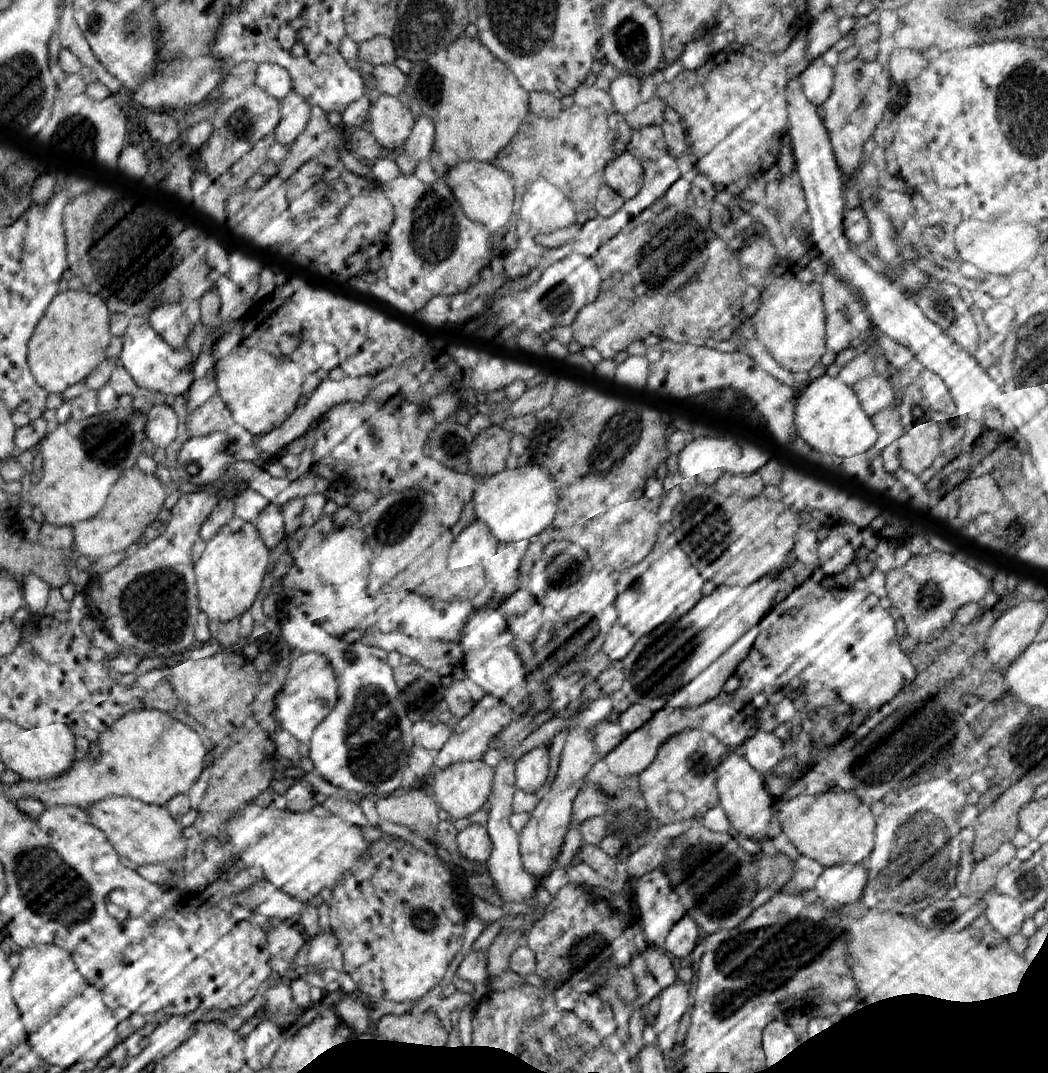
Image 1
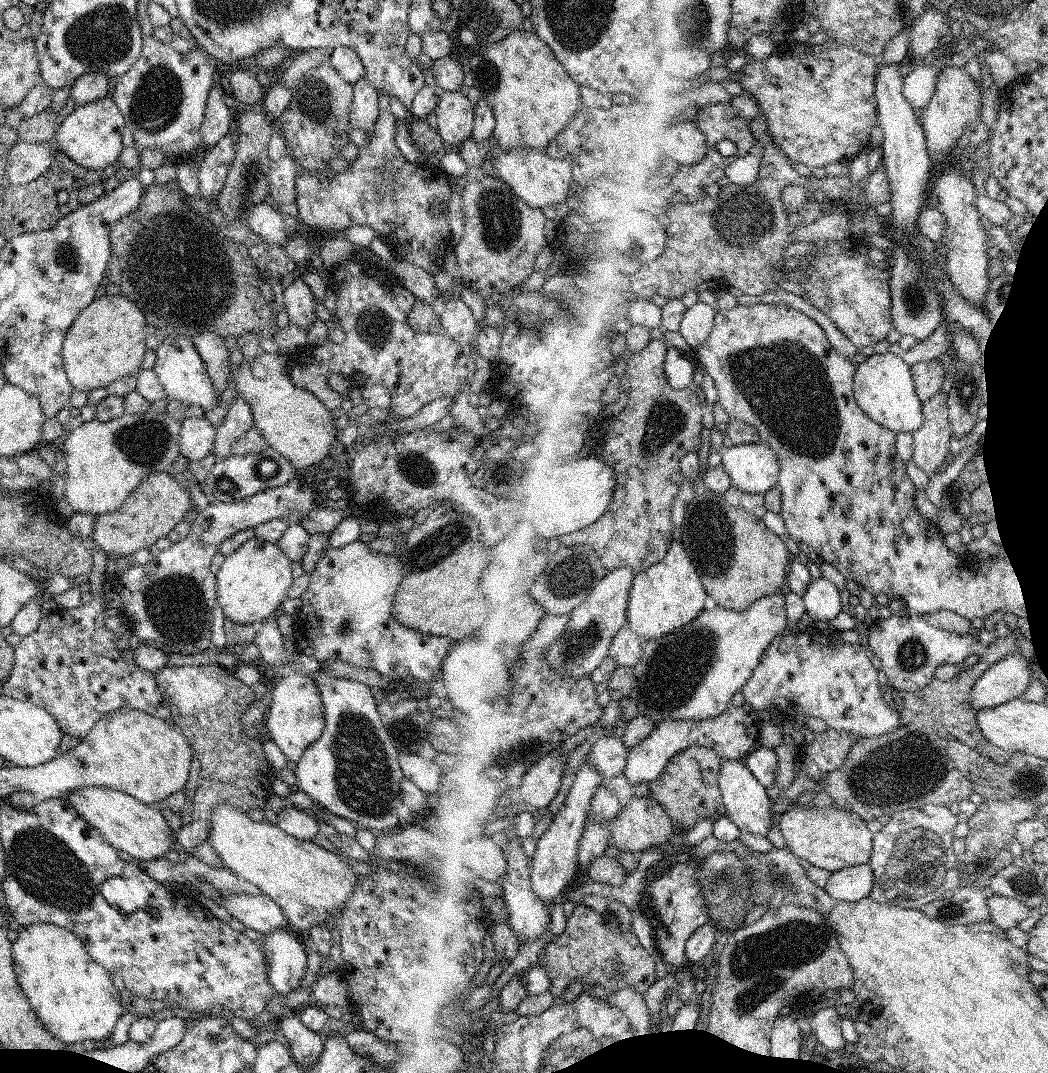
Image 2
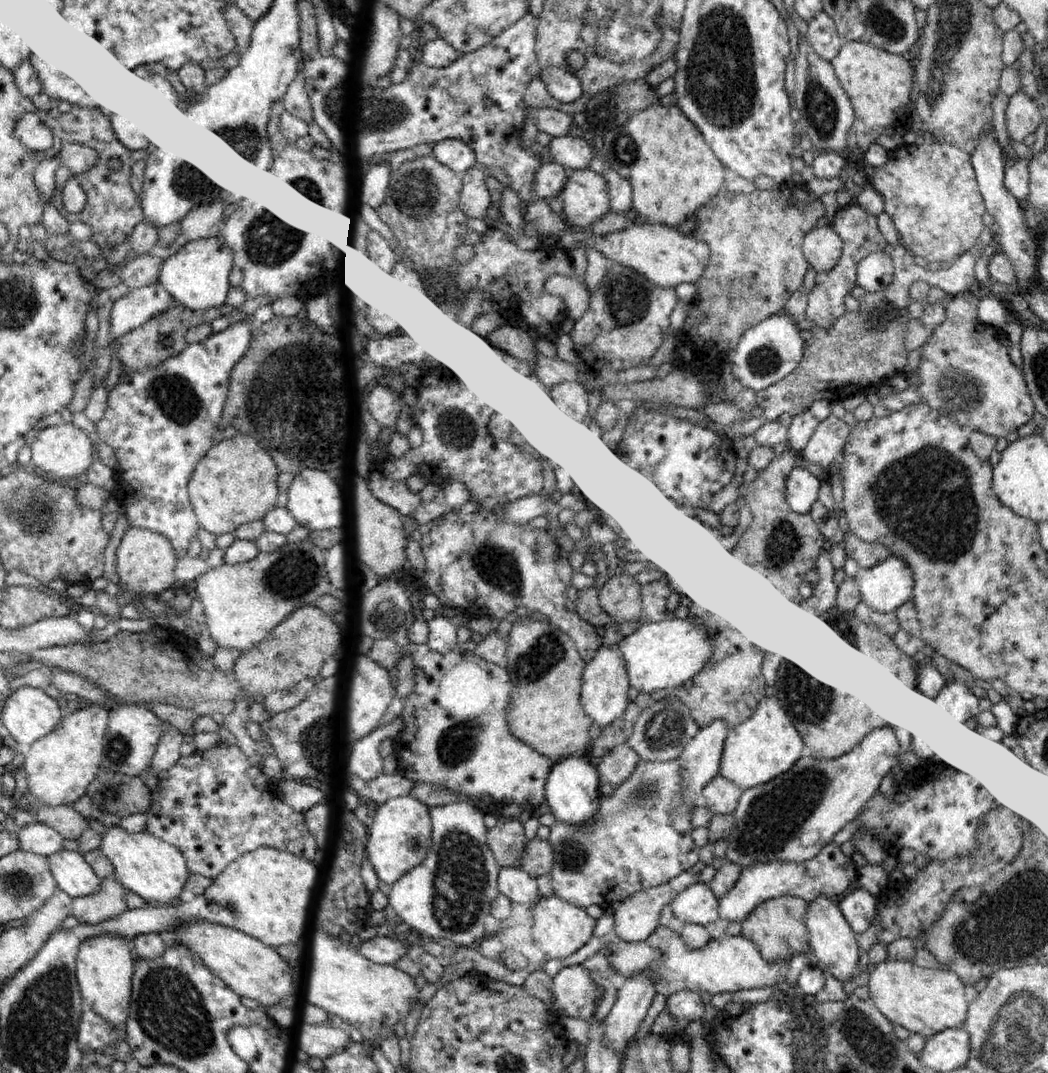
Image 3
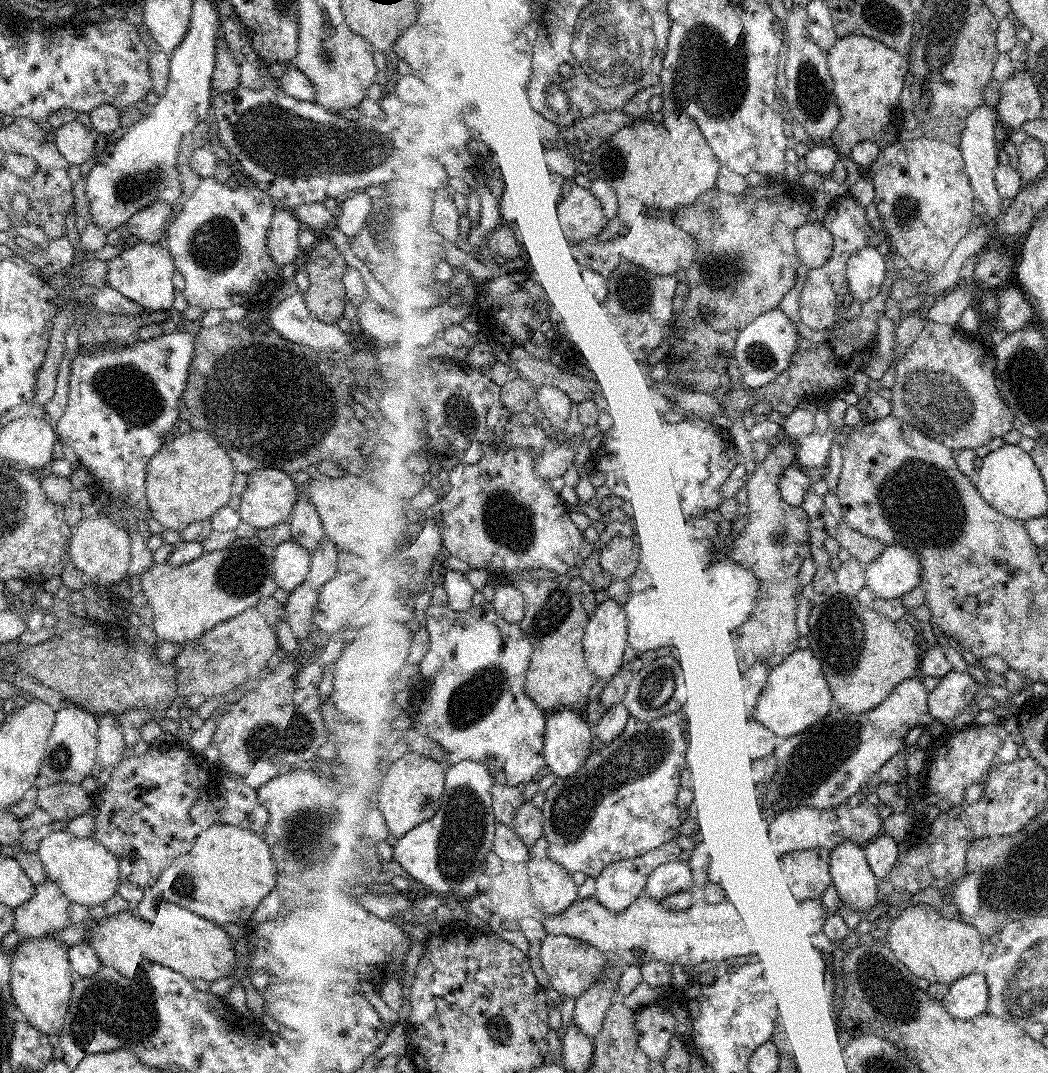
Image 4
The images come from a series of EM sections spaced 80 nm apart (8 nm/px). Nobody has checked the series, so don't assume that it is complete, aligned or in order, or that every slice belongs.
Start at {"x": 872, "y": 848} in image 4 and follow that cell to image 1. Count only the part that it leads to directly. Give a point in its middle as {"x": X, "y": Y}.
{"x": 764, "y": 752}

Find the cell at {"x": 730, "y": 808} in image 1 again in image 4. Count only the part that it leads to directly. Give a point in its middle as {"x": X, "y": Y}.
{"x": 851, "y": 869}

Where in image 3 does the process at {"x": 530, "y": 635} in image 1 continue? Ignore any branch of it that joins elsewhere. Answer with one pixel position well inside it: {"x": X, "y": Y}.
{"x": 617, "y": 766}

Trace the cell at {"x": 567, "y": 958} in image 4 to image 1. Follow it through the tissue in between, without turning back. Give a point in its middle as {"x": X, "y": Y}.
{"x": 476, "y": 845}

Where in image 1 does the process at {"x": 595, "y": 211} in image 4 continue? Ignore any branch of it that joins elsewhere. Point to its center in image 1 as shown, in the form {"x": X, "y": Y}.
{"x": 392, "y": 122}

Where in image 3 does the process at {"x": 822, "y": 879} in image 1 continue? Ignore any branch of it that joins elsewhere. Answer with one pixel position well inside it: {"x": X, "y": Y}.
{"x": 946, "y": 1052}

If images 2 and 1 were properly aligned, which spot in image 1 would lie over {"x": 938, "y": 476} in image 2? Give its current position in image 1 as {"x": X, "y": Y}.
{"x": 928, "y": 477}

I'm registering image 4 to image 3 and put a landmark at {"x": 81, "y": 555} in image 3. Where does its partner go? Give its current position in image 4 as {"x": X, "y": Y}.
{"x": 36, "y": 549}

